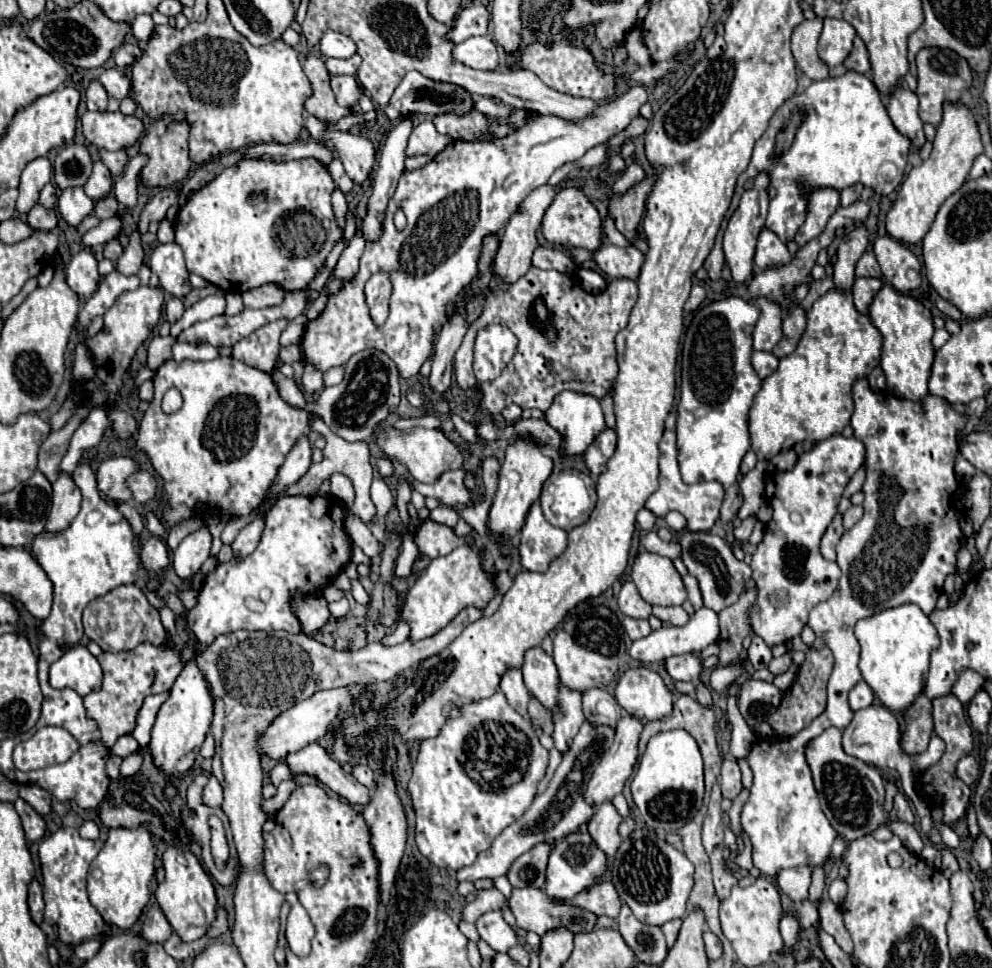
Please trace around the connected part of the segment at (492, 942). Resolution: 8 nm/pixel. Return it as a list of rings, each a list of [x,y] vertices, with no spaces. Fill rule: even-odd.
[[[501,910],[485,912],[483,916],[479,916],[475,924],[477,924],[479,936],[497,952],[509,952],[513,946],[519,944],[515,930],[503,920]]]

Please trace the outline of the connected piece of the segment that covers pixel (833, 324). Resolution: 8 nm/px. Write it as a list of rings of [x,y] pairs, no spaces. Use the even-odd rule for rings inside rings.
[[[829,290],[807,314],[807,328],[797,348],[779,360],[775,374],[763,380],[749,412],[751,448],[757,458],[773,458],[795,442],[821,442],[849,424],[853,414],[853,382],[867,378],[879,366],[883,336],[871,320],[859,314],[849,292]]]

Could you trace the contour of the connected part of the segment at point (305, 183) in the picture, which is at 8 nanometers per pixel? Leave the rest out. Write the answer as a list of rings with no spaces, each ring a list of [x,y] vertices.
[[[315,158],[293,162],[241,160],[235,166],[225,168],[199,192],[193,192],[193,196],[177,214],[175,242],[185,252],[187,268],[207,282],[223,288],[225,292],[241,294],[245,290],[261,286],[263,282],[275,282],[283,290],[299,290],[303,286],[309,286],[309,282],[325,262],[325,256],[341,238],[331,210],[333,190],[335,182],[331,174]]]

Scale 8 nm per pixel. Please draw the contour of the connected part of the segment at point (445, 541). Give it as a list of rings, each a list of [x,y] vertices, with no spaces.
[[[425,520],[423,526],[415,534],[415,542],[419,546],[419,552],[423,552],[431,558],[437,558],[437,556],[449,554],[451,550],[455,550],[463,542],[473,544],[473,538],[471,536],[457,538],[449,526]]]

